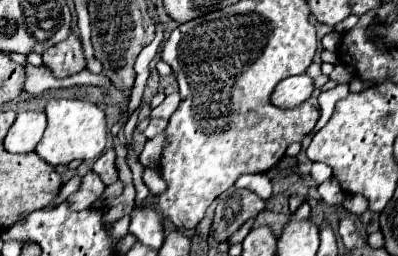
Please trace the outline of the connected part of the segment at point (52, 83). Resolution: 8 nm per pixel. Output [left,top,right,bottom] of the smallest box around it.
[22,65,62,95]

